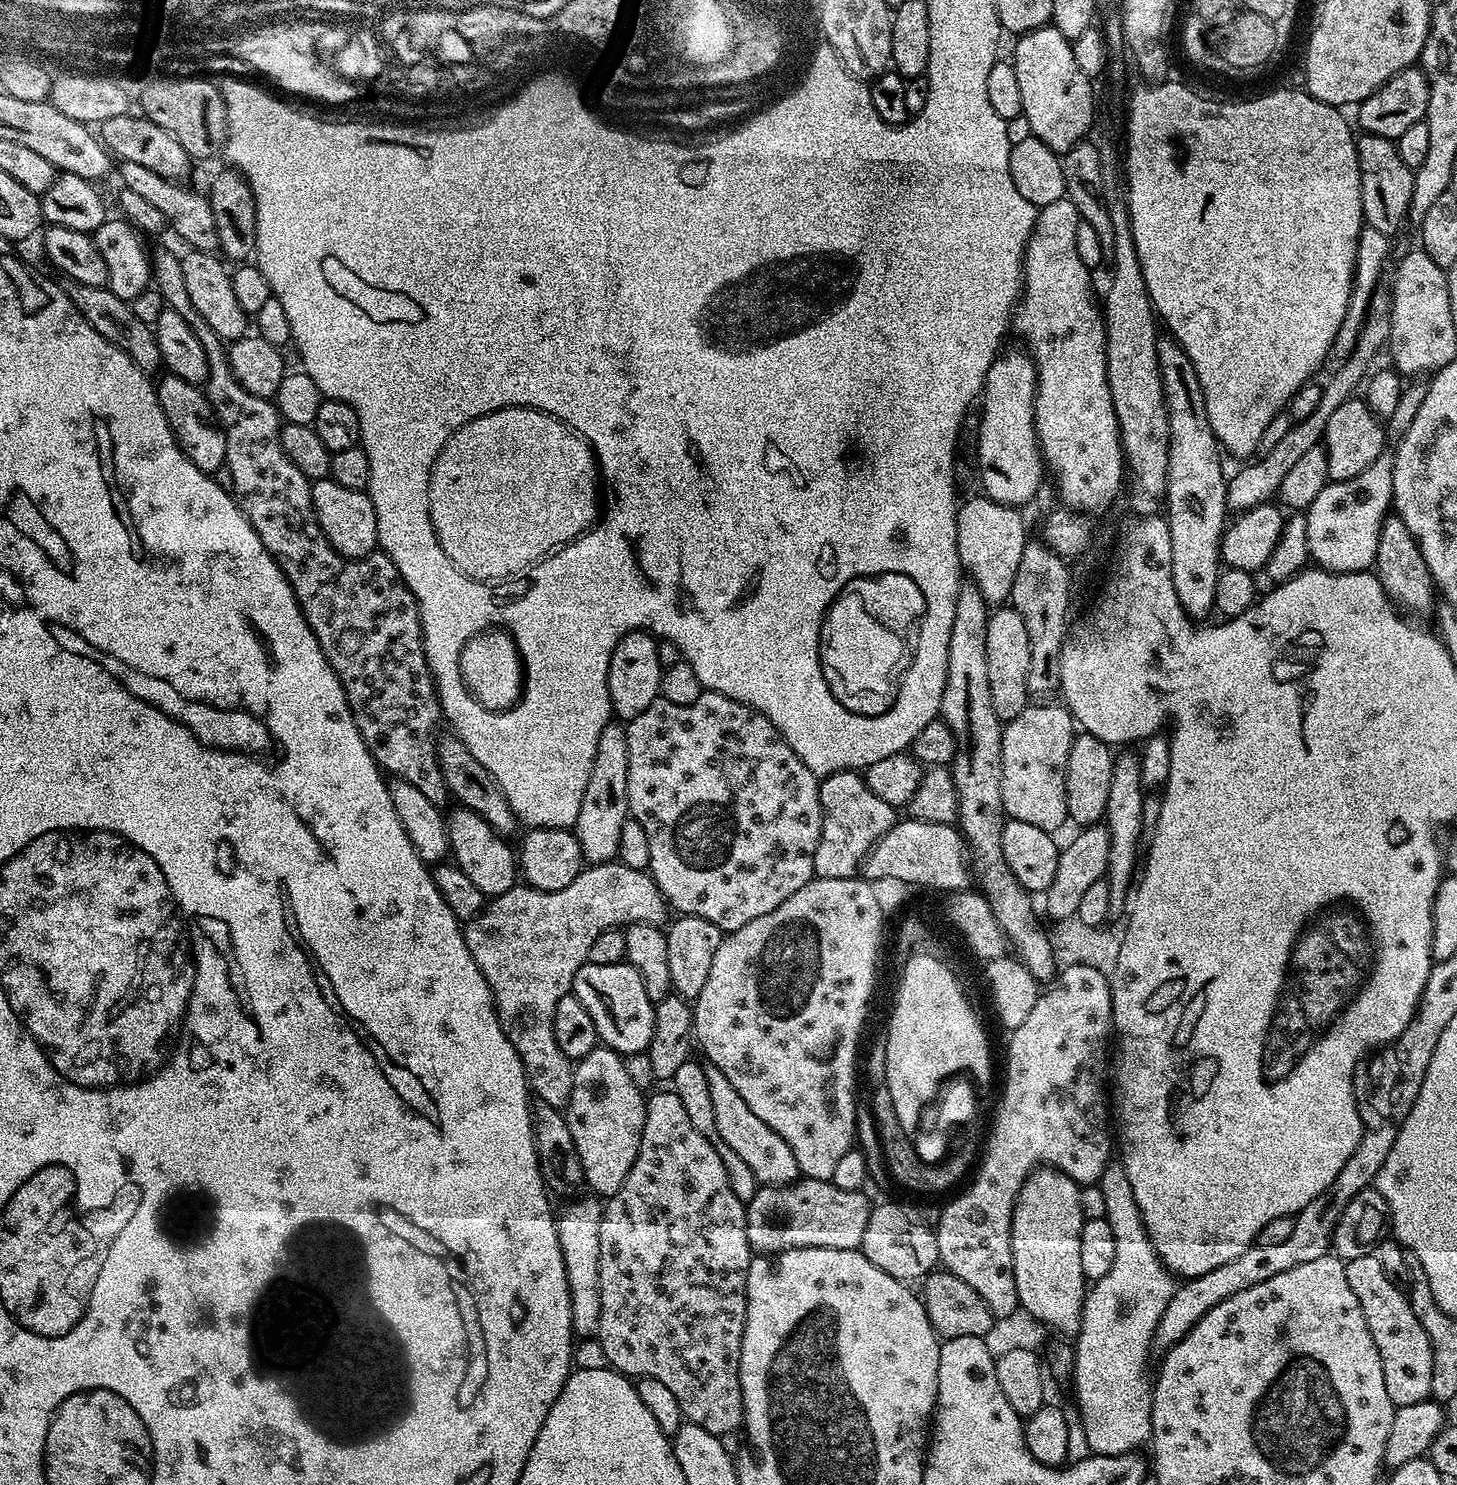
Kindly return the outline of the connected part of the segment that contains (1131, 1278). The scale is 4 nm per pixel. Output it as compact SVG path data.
M1108 1163L1098 1183L1102 1198L1106 1201L1104 1219L1110 1222L1110 1230L1114 1234L1114 1262L1110 1271L1087 1289L1084 1297L1080 1331L1074 1337L1070 1380L1076 1383L1076 1404L1080 1407L1080 1424L1084 1427L1087 1451L1097 1456L1121 1456L1123 1452L1135 1453L1136 1447L1152 1435L1152 1393L1149 1381L1144 1381L1144 1367L1148 1364L1148 1348L1150 1352L1153 1347L1152 1338L1156 1333L1158 1318L1162 1318L1166 1306L1170 1306L1170 1298L1178 1284L1173 1273L1158 1258L1146 1234L1123 1163Z

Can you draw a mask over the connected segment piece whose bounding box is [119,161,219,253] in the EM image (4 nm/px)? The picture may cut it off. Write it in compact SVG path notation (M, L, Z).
M123 161L119 168L123 187L133 190L134 194L141 195L146 202L157 207L163 214L169 229L172 228L175 234L188 243L191 249L210 253L217 251L218 230L215 228L215 214L211 212L211 202L207 195L203 193L201 195L188 188L189 185L179 181L164 179L148 167L140 166L137 163Z

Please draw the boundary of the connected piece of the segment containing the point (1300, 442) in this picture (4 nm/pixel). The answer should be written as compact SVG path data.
M1381 282L1376 285L1374 294L1368 303L1368 315L1364 318L1364 325L1351 358L1343 361L1337 367L1340 369L1328 381L1323 381L1324 393L1322 402L1318 402L1318 410L1314 410L1314 414L1310 414L1310 418L1293 423L1292 427L1288 429L1286 438L1282 438L1282 442L1278 442L1278 446L1274 446L1274 450L1270 450L1270 454L1259 457L1255 461L1257 464L1246 465L1236 477L1228 480L1228 507L1233 513L1247 512L1256 504L1271 501L1280 491L1282 478L1286 478L1286 470L1291 470L1298 462L1298 458L1302 458L1302 454L1306 454L1306 450L1314 450L1318 447L1324 437L1326 422L1330 422L1330 414L1334 414L1334 410L1338 410L1338 406L1342 406L1342 402L1353 399L1355 392L1352 391L1356 387L1359 389L1365 383L1366 377L1373 367L1373 365L1371 366L1372 359L1379 352L1385 351L1390 334L1391 317L1392 290L1387 283Z

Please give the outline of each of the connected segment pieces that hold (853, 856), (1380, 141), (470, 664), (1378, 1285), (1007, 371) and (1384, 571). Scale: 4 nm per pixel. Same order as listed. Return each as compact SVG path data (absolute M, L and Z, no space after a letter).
M859 771L835 772L820 780L820 805L824 811L818 850L814 854L814 873L819 879L851 880L861 871L868 852L898 820L897 809L882 802L864 783Z
M1361 135L1356 142L1356 153L1360 163L1360 189L1367 227L1395 234L1400 223L1408 220L1410 198L1414 194L1413 169L1402 162L1395 143L1381 136Z
M502 630L477 633L459 656L459 670L465 688L484 709L490 709L492 712L504 711L520 699L520 693L523 691L523 665L520 663L520 653L511 636Z
M1375 1254L1349 1260L1344 1269L1346 1282L1350 1282L1350 1290L1354 1290L1362 1306L1362 1314L1366 1314L1366 1326L1370 1326L1374 1346L1378 1346L1378 1354L1382 1358L1382 1378L1386 1378L1386 1394L1390 1394L1393 1405L1401 1408L1429 1399L1434 1354L1430 1338L1414 1314L1411 1299L1396 1288L1390 1278L1386 1278L1382 1262L1378 1262Z
M1020 350L1020 352L1004 352L1001 351L993 360L988 368L988 377L984 379L984 391L982 393L982 404L984 400L984 417L980 420L980 437L976 440L976 460L980 463L980 480L984 483L982 488L983 495L988 499L998 502L999 504L1010 504L1013 506L1021 506L1020 504L1028 504L1036 496L1036 491L1040 488L1040 483L1043 482L1044 476L1046 480L1046 465L1042 459L1040 451L1040 443L1036 440L1036 377L1038 369L1032 363L1031 356L1027 351Z
M1388 514L1381 526L1374 575L1382 582L1388 599L1405 613L1424 612L1428 607L1429 611L1437 603L1438 589L1432 582L1432 575L1426 566L1426 558L1422 558L1420 545L1417 544L1416 537L1410 534L1406 522L1402 522L1395 514Z

